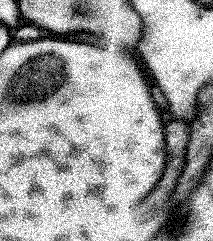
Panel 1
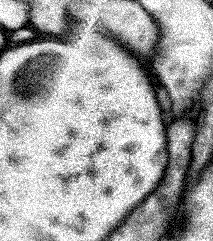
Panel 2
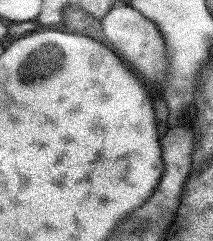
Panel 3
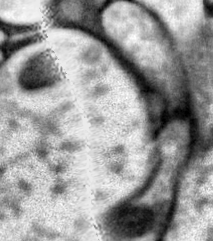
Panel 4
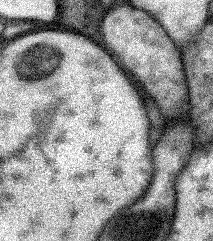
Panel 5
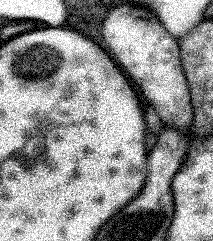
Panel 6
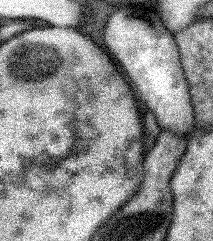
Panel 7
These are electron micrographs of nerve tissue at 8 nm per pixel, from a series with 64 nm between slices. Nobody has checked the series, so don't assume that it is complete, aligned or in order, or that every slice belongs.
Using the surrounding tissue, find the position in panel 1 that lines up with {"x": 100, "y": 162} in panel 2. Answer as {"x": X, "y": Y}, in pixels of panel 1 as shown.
{"x": 102, "y": 177}

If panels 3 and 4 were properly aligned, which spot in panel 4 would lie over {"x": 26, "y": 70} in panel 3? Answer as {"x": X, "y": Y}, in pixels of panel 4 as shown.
{"x": 29, "y": 77}

